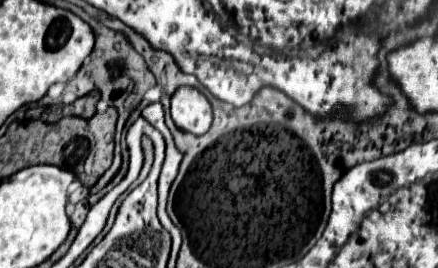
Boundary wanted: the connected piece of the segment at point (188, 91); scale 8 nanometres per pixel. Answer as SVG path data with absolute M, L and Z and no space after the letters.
M178 87L172 95L172 119L178 129L202 135L212 125L212 107L196 87Z

